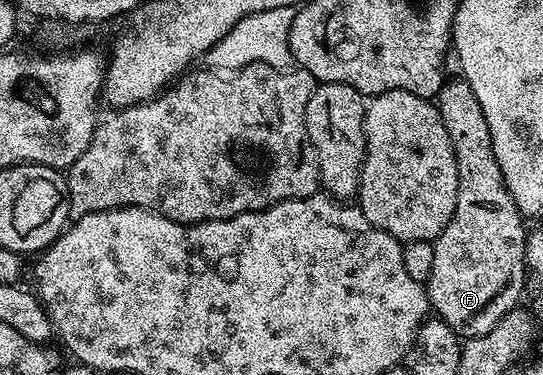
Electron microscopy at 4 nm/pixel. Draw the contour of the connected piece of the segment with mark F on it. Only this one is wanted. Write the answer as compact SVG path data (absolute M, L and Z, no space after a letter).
M463 79L445 80L438 94L438 108L442 115L442 123L446 123L446 132L450 134L452 146L454 147L454 155L458 163L458 203L454 207L454 215L450 219L450 223L439 234L434 242L434 264L431 271L430 279L426 283L428 291L429 306L433 312L442 319L447 325L453 328L454 332L466 337L480 336L490 332L502 318L519 304L519 297L524 287L524 277L527 278L527 265L525 263L525 239L527 237L527 228L524 229L525 222L522 220L518 207L514 203L514 199L510 195L510 191L505 187L502 179L502 171L498 167L498 159L494 155L494 147L490 139L490 127L486 127L486 115L482 115L482 103L478 103L478 95L474 95L474 91L470 87L470 83Z

